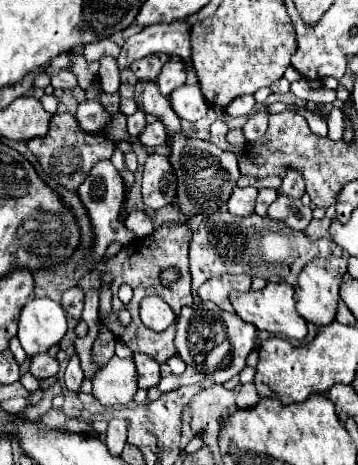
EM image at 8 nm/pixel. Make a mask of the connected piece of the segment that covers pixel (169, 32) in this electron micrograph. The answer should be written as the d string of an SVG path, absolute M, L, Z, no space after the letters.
M185 22L175 24L151 24L139 34L133 34L121 48L117 58L119 70L129 68L135 60L145 58L155 52L167 52L179 56L183 62L191 60L189 46L189 26Z

